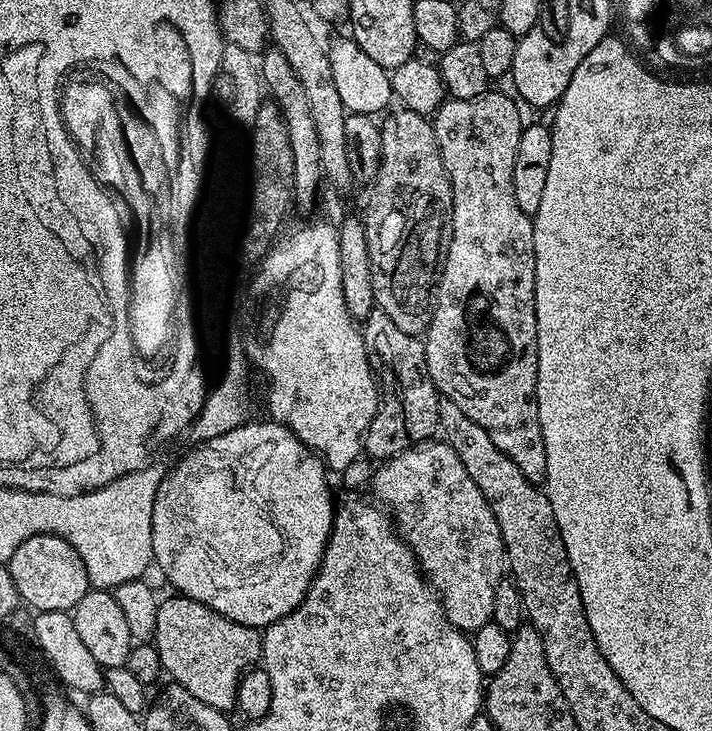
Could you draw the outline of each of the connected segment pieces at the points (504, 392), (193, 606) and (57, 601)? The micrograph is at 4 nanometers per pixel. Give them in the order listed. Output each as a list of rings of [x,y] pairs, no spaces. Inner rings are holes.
[[[489,90],[478,98],[465,100],[445,99],[434,113],[434,127],[436,141],[442,154],[442,162],[446,166],[446,174],[450,178],[452,187],[452,211],[450,213],[450,227],[452,237],[448,240],[448,253],[444,256],[444,269],[440,275],[440,284],[436,287],[434,303],[432,305],[432,321],[428,324],[428,331],[423,337],[426,366],[430,378],[434,382],[439,395],[445,400],[456,403],[466,418],[474,418],[486,434],[490,434],[494,446],[510,458],[526,474],[530,483],[539,485],[546,474],[546,442],[542,438],[542,426],[538,422],[538,402],[536,401],[536,375],[538,374],[538,342],[536,341],[536,299],[534,298],[534,230],[533,217],[528,216],[514,202],[514,154],[518,154],[518,138],[522,127],[520,112],[516,109],[517,101],[504,92]]]
[[[179,594],[161,599],[158,606],[158,626],[154,643],[158,650],[161,669],[172,675],[171,679],[182,685],[198,702],[214,706],[227,713],[236,708],[236,691],[244,673],[261,659],[262,636],[242,622],[230,622],[214,610],[202,606]]]
[[[38,534],[26,538],[26,542],[22,542],[18,550],[14,550],[7,566],[10,578],[14,578],[14,586],[18,586],[21,601],[36,612],[69,611],[75,608],[78,601],[90,590],[86,566],[82,566],[78,550],[74,550],[70,542],[57,536]]]

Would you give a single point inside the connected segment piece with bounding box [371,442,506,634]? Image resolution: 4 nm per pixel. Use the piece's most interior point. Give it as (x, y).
(445, 520)

